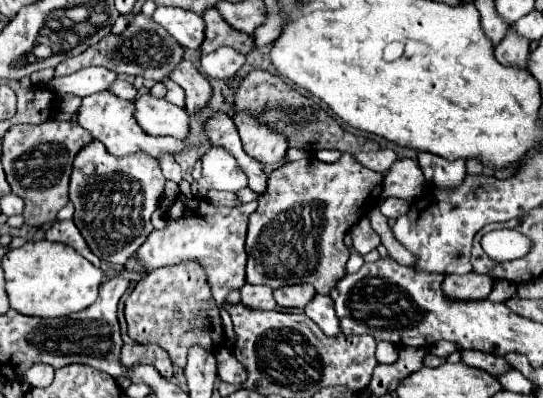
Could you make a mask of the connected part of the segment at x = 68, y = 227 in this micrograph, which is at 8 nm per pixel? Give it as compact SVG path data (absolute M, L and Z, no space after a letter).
M58 221L58 223L54 223L54 225L48 229L46 239L52 241L52 243L66 243L66 245L72 247L76 253L84 255L92 265L100 267L100 259L88 249L84 237L80 235L78 227L76 227L72 221Z

